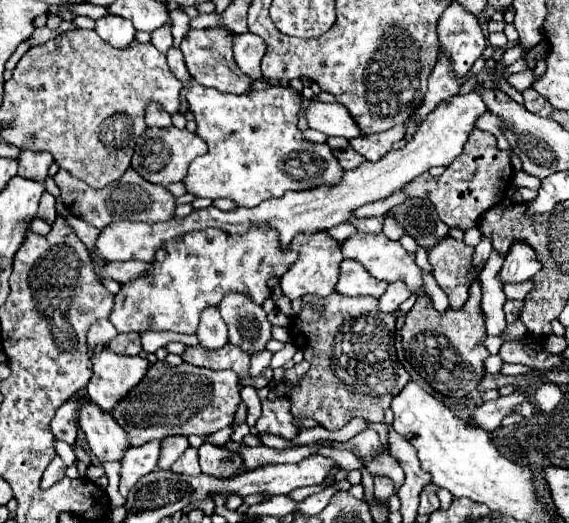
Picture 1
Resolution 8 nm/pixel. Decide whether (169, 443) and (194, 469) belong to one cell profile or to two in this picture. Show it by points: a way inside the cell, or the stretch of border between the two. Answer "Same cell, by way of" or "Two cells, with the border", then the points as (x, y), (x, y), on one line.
Two cells, with the border (170, 469), (172, 464), (190, 447)

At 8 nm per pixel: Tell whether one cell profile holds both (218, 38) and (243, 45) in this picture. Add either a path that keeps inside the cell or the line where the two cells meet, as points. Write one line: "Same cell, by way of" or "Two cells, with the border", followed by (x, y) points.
Two cells, with the border (228, 30), (228, 32), (235, 36), (234, 58), (240, 70), (251, 76), (255, 81)

